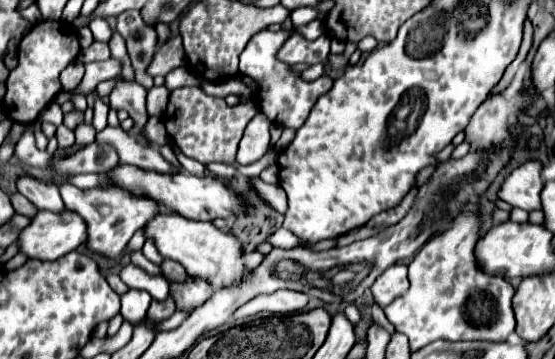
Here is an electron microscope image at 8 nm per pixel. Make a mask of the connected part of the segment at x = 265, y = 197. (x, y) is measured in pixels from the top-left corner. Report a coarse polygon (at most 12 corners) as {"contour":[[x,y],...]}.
{"contour":[[249,178],[251,188],[269,208],[283,214],[287,196],[281,186]]}

